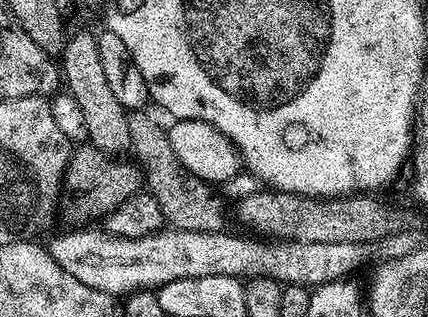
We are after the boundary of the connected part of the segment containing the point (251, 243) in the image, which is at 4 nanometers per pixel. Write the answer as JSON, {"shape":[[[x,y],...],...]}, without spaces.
{"shape":[[[74,228],[70,234],[54,239],[50,245],[52,259],[70,272],[74,280],[82,280],[82,284],[113,296],[152,292],[174,280],[198,276],[222,276],[225,280],[272,278],[281,284],[315,288],[325,282],[347,279],[347,274],[354,273],[367,258],[375,256],[377,248],[366,242],[310,244],[173,228],[161,228],[155,234],[126,239],[104,228],[88,229],[92,228]]]}

